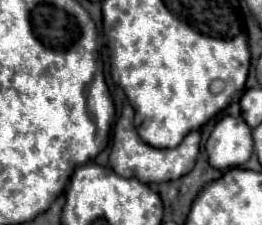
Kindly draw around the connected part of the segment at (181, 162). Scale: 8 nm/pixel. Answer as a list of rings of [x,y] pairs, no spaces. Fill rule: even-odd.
[[[124,107],[116,127],[114,127],[114,139],[112,139],[112,149],[110,149],[110,167],[122,175],[122,177],[134,177],[142,183],[162,183],[162,181],[172,181],[172,179],[180,179],[182,175],[190,173],[196,157],[200,151],[200,133],[192,131],[184,137],[184,141],[174,147],[174,149],[156,149],[150,147],[148,143],[144,143],[134,127],[134,115],[132,115],[132,107]]]

